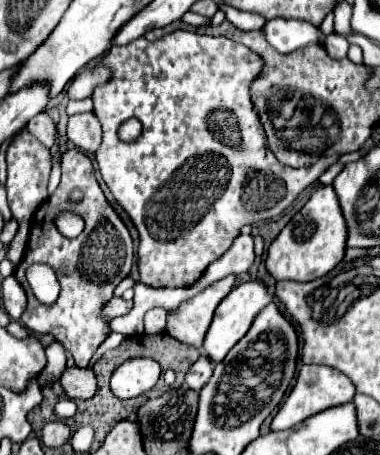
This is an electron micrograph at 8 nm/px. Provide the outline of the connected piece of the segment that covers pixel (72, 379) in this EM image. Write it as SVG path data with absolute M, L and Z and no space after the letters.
M68 366L60 378L60 384L73 400L88 400L97 390L96 374L90 368L78 368L78 366Z

